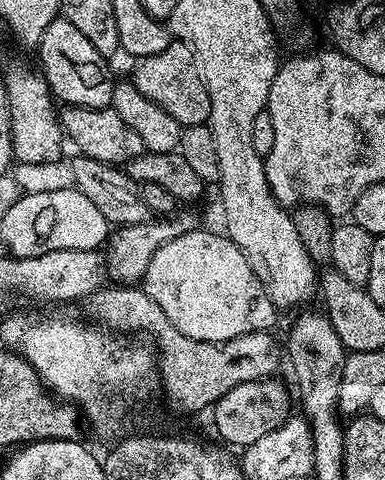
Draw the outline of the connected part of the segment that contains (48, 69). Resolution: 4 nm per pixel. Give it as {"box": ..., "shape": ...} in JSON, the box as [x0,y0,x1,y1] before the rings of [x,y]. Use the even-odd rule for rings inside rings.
{"box":[38,16,114,110],"shape":[[[57,16],[48,25],[46,32],[42,32],[38,53],[40,53],[41,66],[39,66],[39,69],[42,71],[44,79],[48,82],[48,89],[59,101],[61,98],[61,103],[70,106],[98,108],[99,110],[111,107],[114,77],[112,78],[107,64],[104,63],[107,62],[105,55],[100,54],[98,48],[94,48],[94,44],[90,44],[90,40],[86,40],[86,36],[82,36],[82,32],[78,32],[78,28],[74,28],[74,24],[70,24],[62,16]]]}

